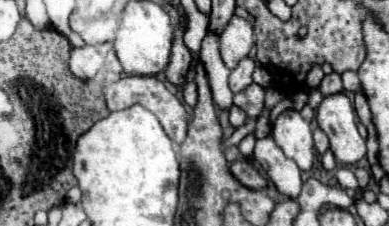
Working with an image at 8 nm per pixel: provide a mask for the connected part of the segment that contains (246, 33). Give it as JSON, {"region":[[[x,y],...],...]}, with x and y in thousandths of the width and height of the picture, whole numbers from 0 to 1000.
{"region":[[[596,75],[566,155],[566,243],[586,305],[602,305],[653,208],[653,137],[638,84]]]}

